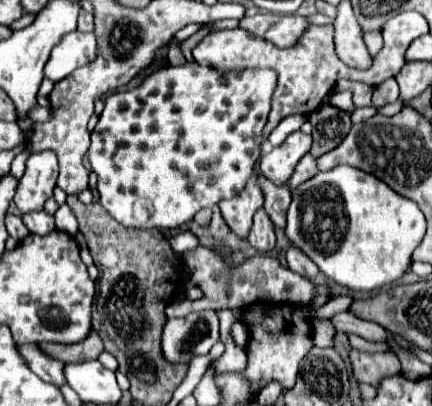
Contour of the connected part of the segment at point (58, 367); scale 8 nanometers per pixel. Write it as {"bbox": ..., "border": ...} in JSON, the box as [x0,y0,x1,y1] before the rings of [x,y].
{"bbox":[18,343,66,387],"border":[[[36,343],[18,345],[18,351],[20,351],[24,363],[30,367],[30,371],[34,371],[40,379],[44,379],[46,383],[52,383],[56,387],[66,383],[66,379],[62,379],[64,365],[58,363],[56,359],[50,359]]]}

